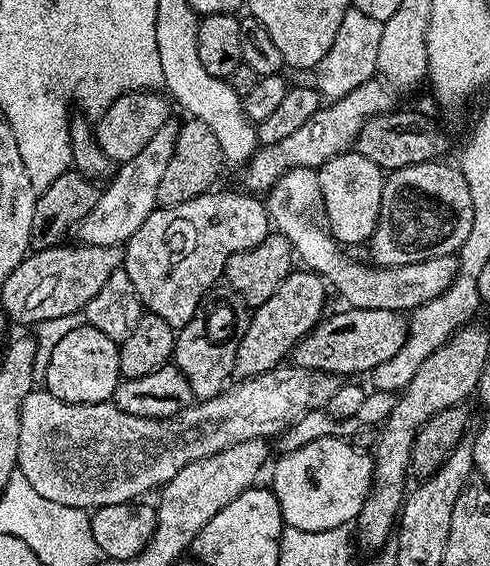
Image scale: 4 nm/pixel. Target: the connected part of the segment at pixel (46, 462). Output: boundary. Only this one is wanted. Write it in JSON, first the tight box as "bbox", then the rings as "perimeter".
{"bbox":[16,364,342,512],"perimeter":[[[281,364],[274,370],[235,384],[229,385],[218,396],[193,401],[191,406],[168,418],[134,416],[122,412],[111,400],[94,404],[63,402],[47,388],[34,388],[26,400],[22,400],[16,461],[18,472],[30,480],[38,496],[46,496],[46,500],[54,500],[54,504],[66,504],[70,508],[91,512],[110,504],[134,502],[148,496],[151,490],[159,491],[193,460],[214,456],[214,452],[222,452],[242,440],[271,439],[271,434],[279,436],[294,423],[304,422],[307,414],[315,410],[323,411],[327,407],[330,396],[338,392],[342,382],[337,375],[327,374],[324,370]]]}

